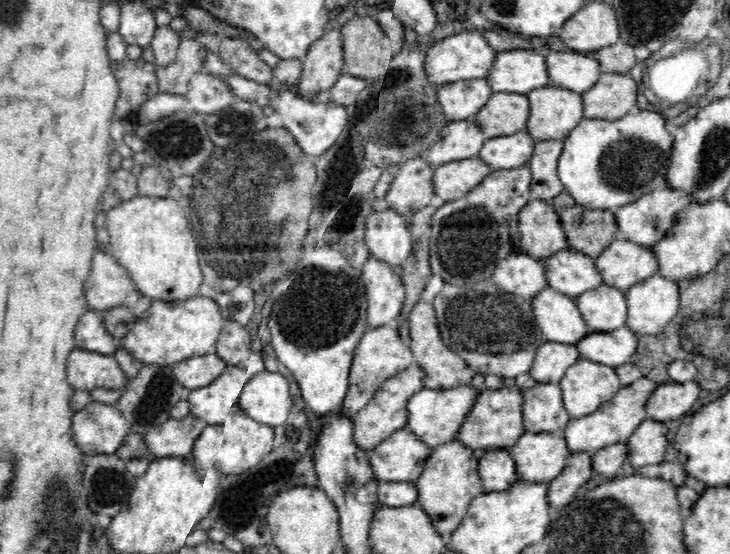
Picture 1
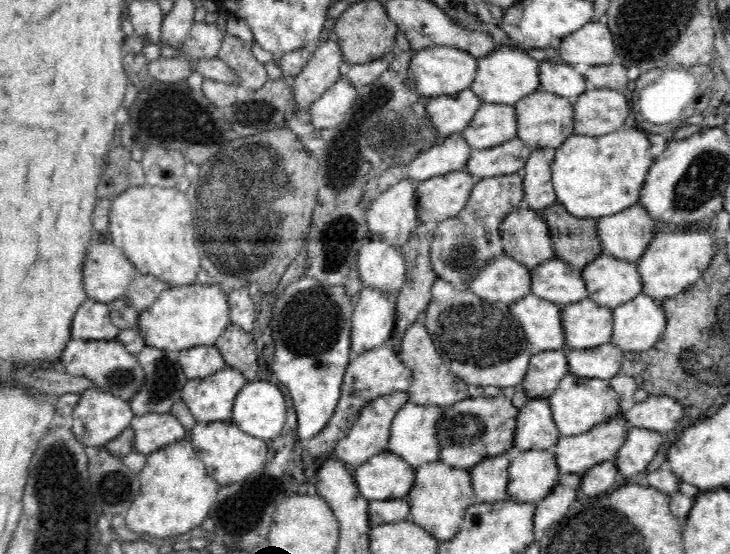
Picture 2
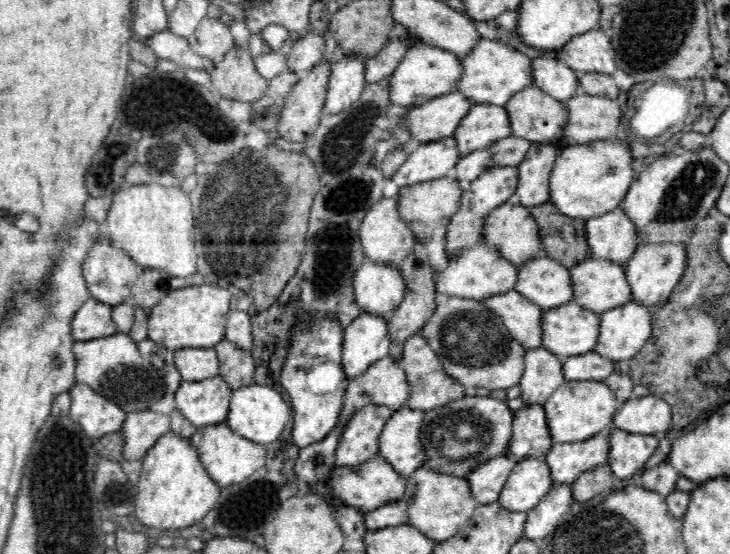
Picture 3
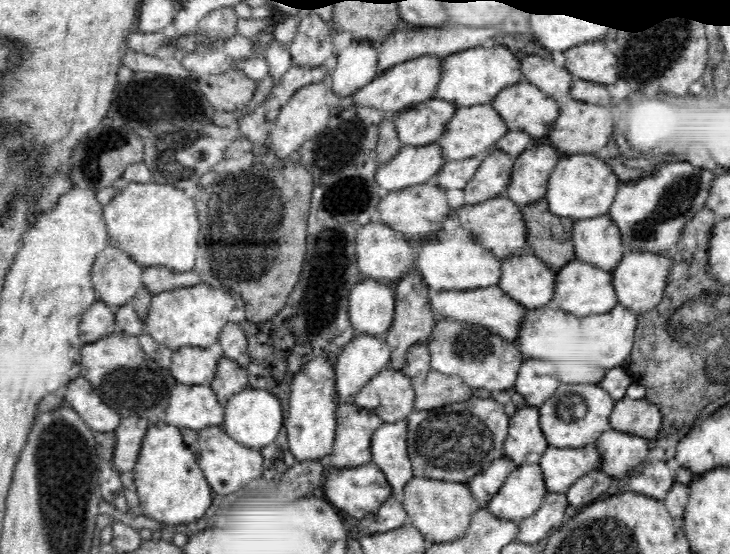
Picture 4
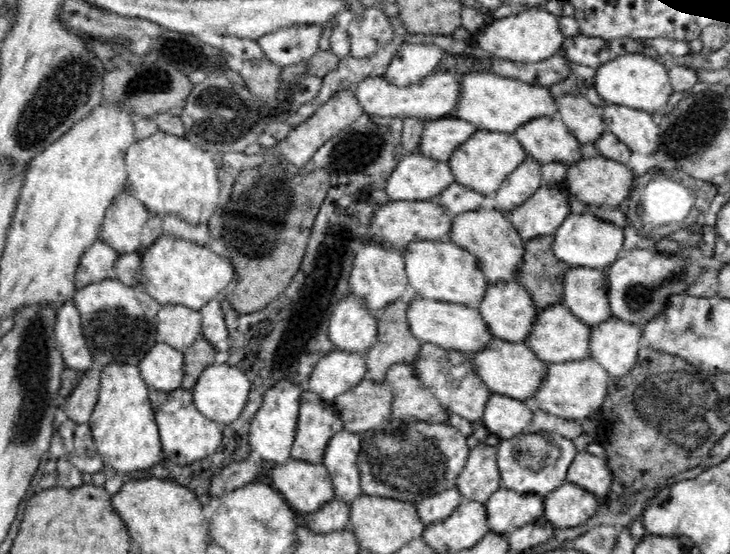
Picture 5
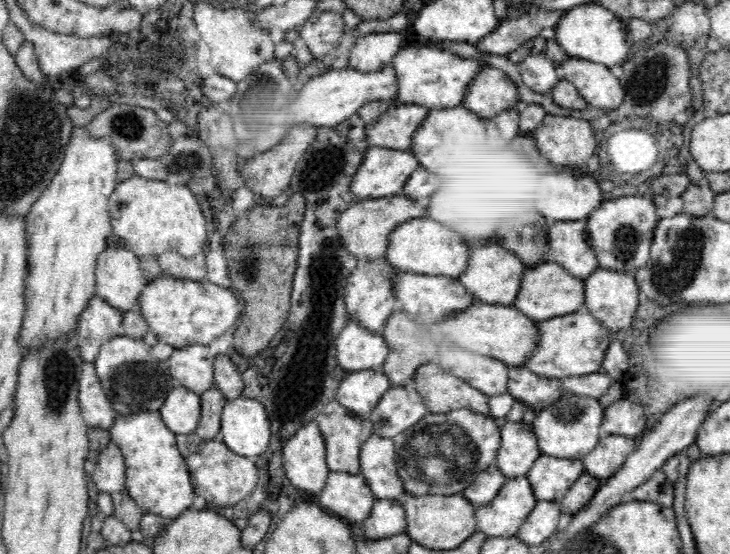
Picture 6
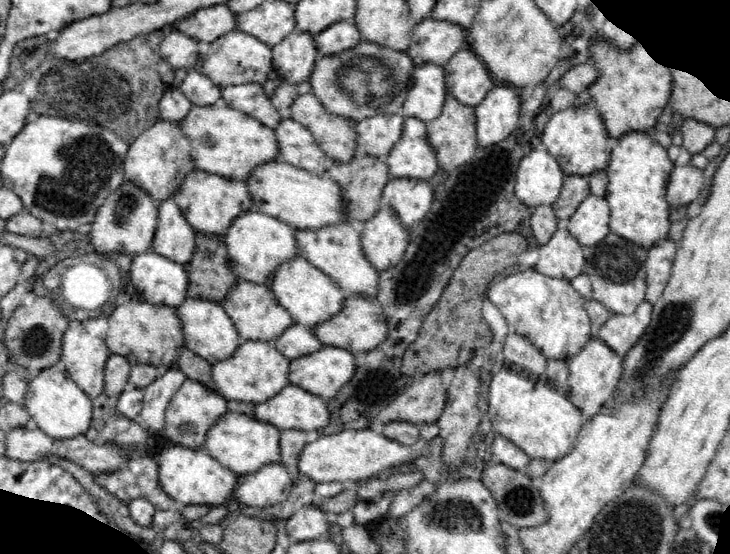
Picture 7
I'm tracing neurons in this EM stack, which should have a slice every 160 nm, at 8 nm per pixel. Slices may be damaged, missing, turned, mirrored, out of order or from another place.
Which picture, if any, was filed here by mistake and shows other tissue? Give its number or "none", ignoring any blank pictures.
none

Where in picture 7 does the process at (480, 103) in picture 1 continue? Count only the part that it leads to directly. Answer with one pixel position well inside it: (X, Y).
(291, 408)

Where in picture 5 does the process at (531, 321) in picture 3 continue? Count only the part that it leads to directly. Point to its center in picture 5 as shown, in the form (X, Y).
(462, 328)

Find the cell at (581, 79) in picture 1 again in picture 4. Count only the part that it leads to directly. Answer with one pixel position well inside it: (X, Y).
(556, 82)

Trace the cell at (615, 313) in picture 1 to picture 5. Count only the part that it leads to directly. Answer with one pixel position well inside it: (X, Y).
(510, 369)

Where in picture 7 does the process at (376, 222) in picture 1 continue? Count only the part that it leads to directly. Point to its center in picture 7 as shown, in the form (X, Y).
(409, 199)

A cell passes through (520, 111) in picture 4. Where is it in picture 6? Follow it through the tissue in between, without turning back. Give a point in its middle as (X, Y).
(491, 91)

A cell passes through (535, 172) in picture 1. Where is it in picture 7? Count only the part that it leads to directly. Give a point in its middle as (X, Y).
(209, 332)

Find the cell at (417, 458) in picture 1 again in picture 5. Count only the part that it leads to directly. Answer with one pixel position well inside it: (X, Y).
(305, 485)

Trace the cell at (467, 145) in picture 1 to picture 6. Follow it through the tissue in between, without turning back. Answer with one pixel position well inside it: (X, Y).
(383, 172)

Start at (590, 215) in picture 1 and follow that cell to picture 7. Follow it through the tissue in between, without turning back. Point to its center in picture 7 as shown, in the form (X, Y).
(210, 278)

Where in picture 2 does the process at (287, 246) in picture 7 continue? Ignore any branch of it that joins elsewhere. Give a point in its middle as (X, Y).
(557, 281)

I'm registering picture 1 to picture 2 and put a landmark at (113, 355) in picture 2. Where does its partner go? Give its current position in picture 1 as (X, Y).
(110, 364)

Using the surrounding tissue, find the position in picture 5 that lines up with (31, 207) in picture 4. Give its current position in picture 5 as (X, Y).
(55, 135)

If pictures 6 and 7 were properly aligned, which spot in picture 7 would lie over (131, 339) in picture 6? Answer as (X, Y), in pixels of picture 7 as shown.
(605, 306)

